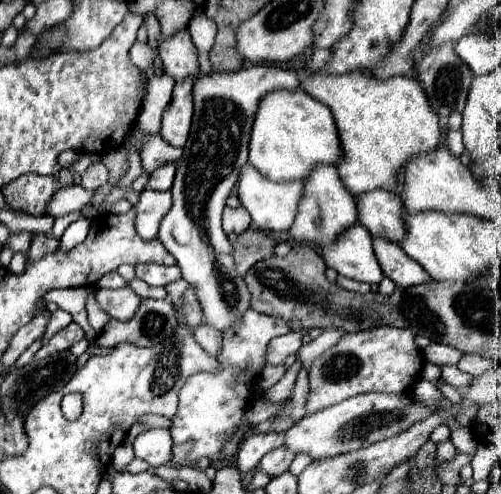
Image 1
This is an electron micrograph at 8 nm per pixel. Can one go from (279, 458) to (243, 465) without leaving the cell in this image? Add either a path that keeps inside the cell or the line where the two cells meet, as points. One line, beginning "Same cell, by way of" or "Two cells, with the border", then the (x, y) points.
Two cells, with the border (254, 471), (264, 455), (283, 446)

